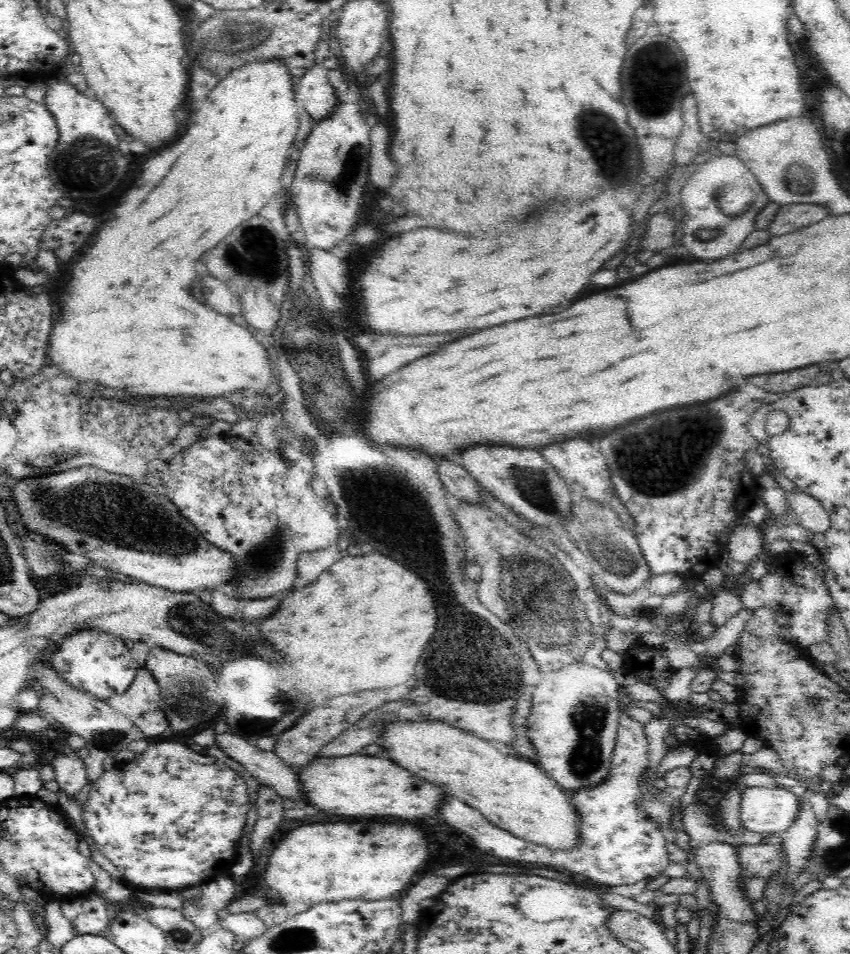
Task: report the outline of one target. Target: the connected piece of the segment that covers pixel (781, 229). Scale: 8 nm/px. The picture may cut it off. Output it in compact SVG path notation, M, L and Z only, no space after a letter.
M789 204L779 208L776 218L772 220L770 232L774 236L782 236L788 232L796 232L798 228L804 228L812 222L820 222L828 216L828 208L818 204Z

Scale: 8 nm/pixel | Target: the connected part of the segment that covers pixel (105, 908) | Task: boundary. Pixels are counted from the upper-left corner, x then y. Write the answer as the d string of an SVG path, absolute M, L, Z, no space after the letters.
M91 892L85 896L82 912L73 920L77 935L98 935L108 929L113 915L109 899Z

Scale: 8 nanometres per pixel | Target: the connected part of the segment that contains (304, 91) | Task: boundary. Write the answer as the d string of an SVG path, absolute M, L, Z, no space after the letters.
M324 63L308 68L294 87L299 107L304 107L316 122L332 114L337 103L336 90L330 84L328 67Z

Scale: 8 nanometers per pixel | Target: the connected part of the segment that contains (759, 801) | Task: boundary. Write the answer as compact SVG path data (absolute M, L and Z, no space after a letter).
M782 786L746 788L740 806L743 826L752 839L786 832L796 823L801 810L800 795Z

